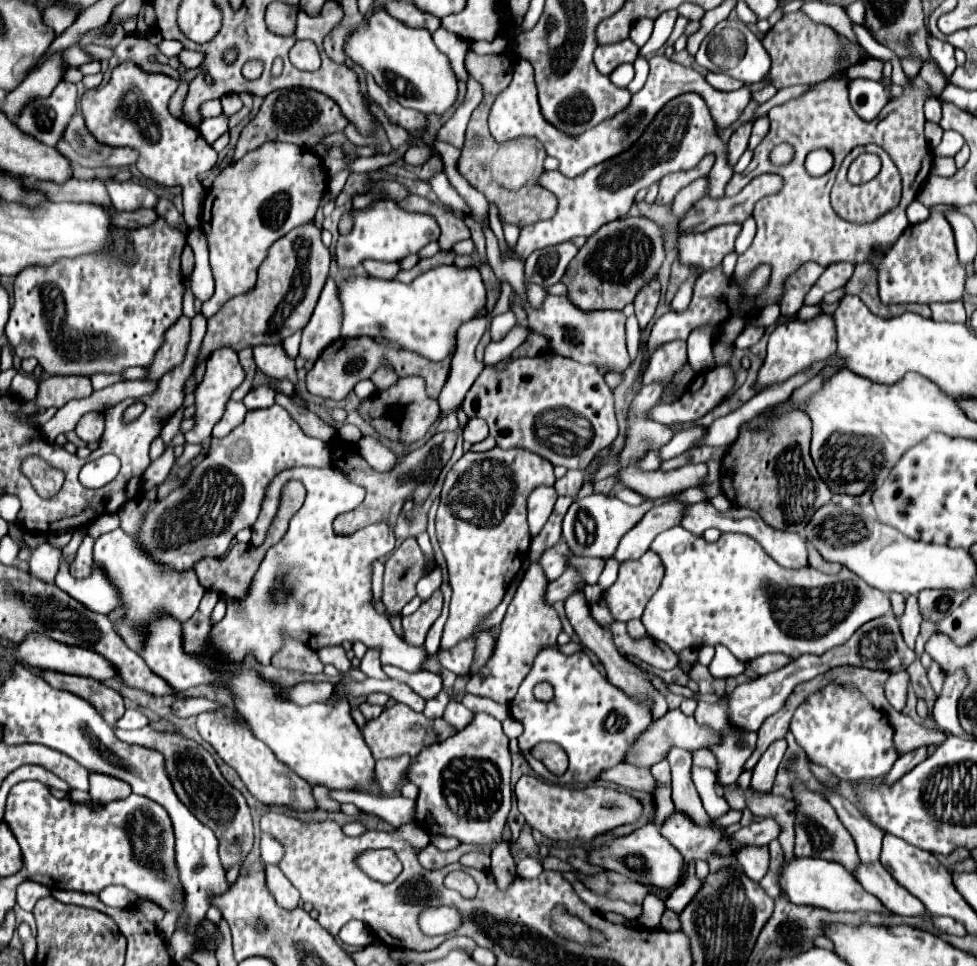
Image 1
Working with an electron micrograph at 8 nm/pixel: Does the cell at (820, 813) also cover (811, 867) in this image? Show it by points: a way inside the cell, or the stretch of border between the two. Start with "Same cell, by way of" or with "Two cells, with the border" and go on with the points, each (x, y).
Two cells, with the border (796, 857), (817, 857), (838, 862), (851, 874), (854, 874)

